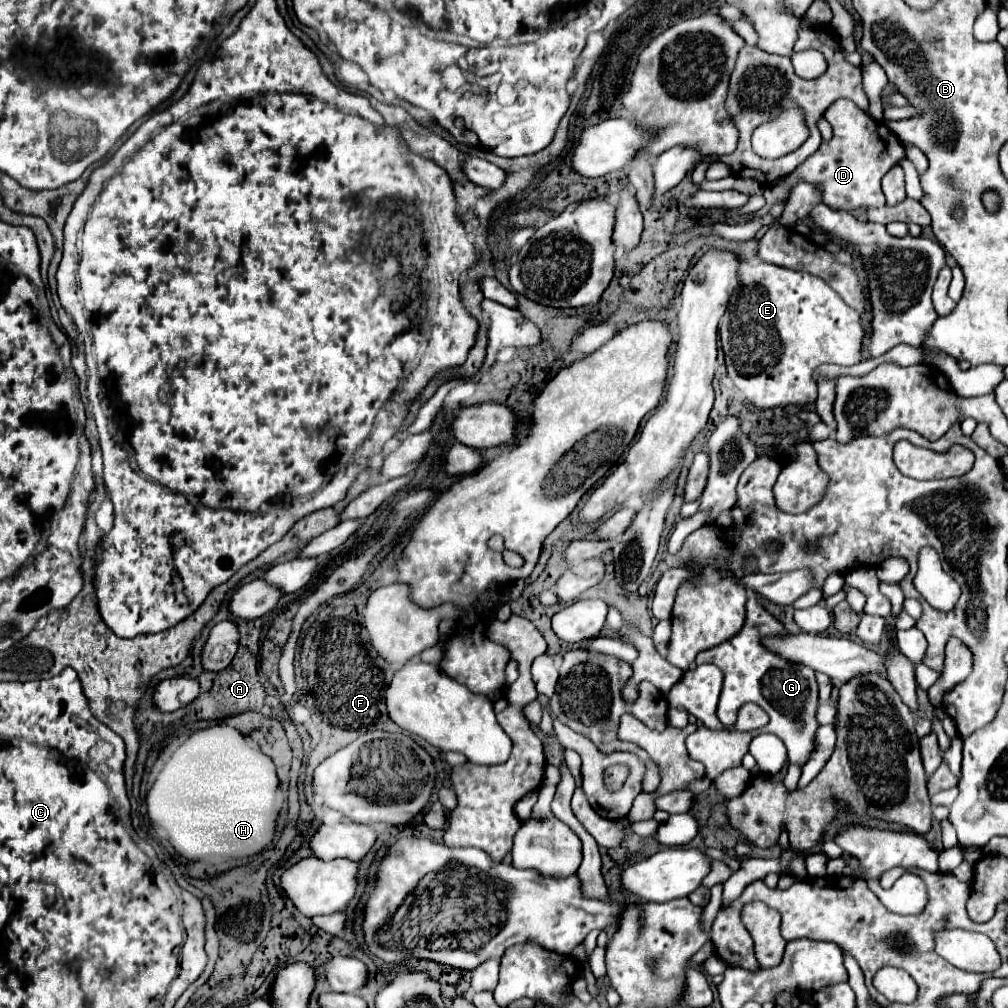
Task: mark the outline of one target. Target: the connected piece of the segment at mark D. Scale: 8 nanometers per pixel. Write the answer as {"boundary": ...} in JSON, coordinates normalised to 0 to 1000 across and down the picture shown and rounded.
{"boundary":[[[842,98],[828,100],[820,110],[818,118],[826,126],[826,138],[816,142],[801,160],[797,160],[785,174],[773,177],[758,189],[759,204],[743,219],[751,218],[761,211],[771,200],[781,201],[786,187],[793,180],[801,180],[811,184],[816,189],[816,201],[828,209],[846,209],[860,205],[876,205],[878,193],[874,189],[874,176],[890,164],[890,160],[898,154],[894,140],[874,122],[866,120],[858,110],[848,106]]]}

